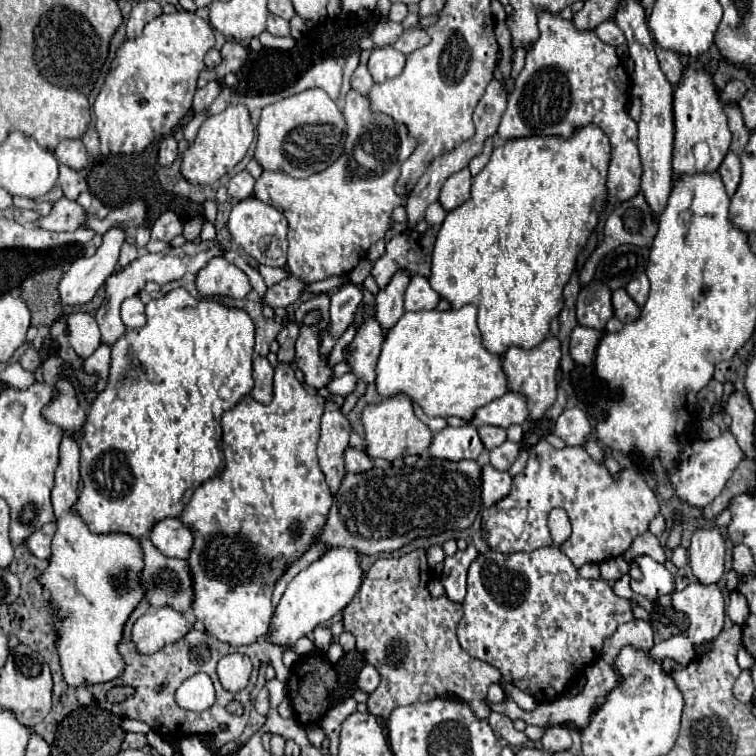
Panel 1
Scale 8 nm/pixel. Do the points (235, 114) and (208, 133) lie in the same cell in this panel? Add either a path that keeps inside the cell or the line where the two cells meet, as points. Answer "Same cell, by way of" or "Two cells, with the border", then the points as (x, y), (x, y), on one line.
Same cell, by way of (220, 126)

